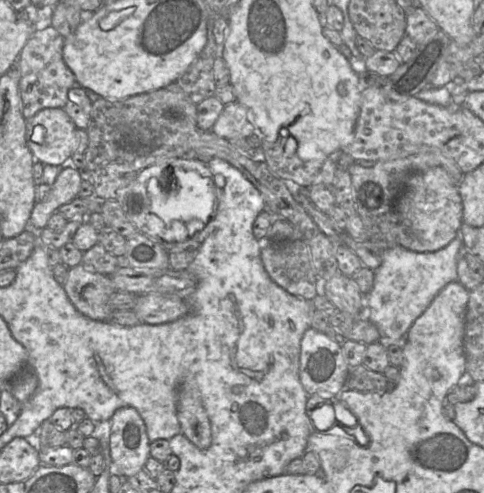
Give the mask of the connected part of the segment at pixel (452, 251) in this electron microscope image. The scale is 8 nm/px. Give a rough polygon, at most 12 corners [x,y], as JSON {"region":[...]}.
{"region":[[457,236],[434,252],[385,249],[364,295],[386,348],[458,281]]}

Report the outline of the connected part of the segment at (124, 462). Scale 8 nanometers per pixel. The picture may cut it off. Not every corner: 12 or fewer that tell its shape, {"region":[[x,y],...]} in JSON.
{"region":[[133,407],[110,419],[118,475],[135,475],[150,457],[145,423]]}

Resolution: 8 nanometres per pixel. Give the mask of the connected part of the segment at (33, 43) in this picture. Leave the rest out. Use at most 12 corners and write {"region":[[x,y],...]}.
{"region":[[34,30],[16,62],[25,119],[63,108],[76,78],[65,37]]}

